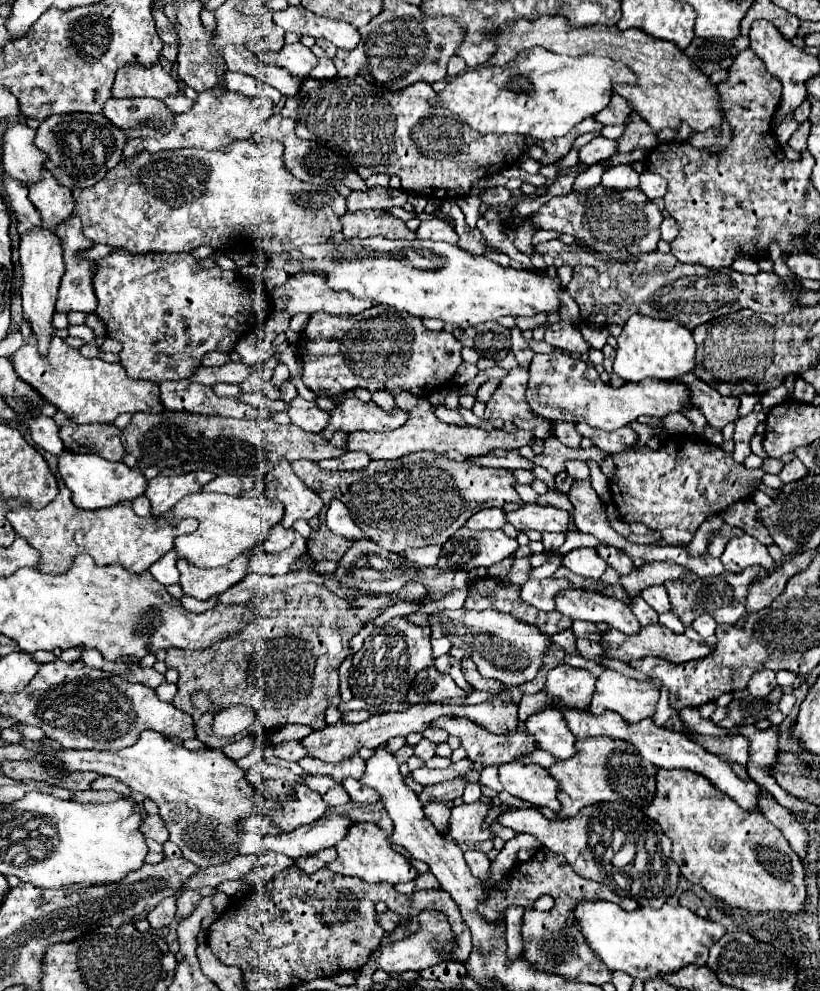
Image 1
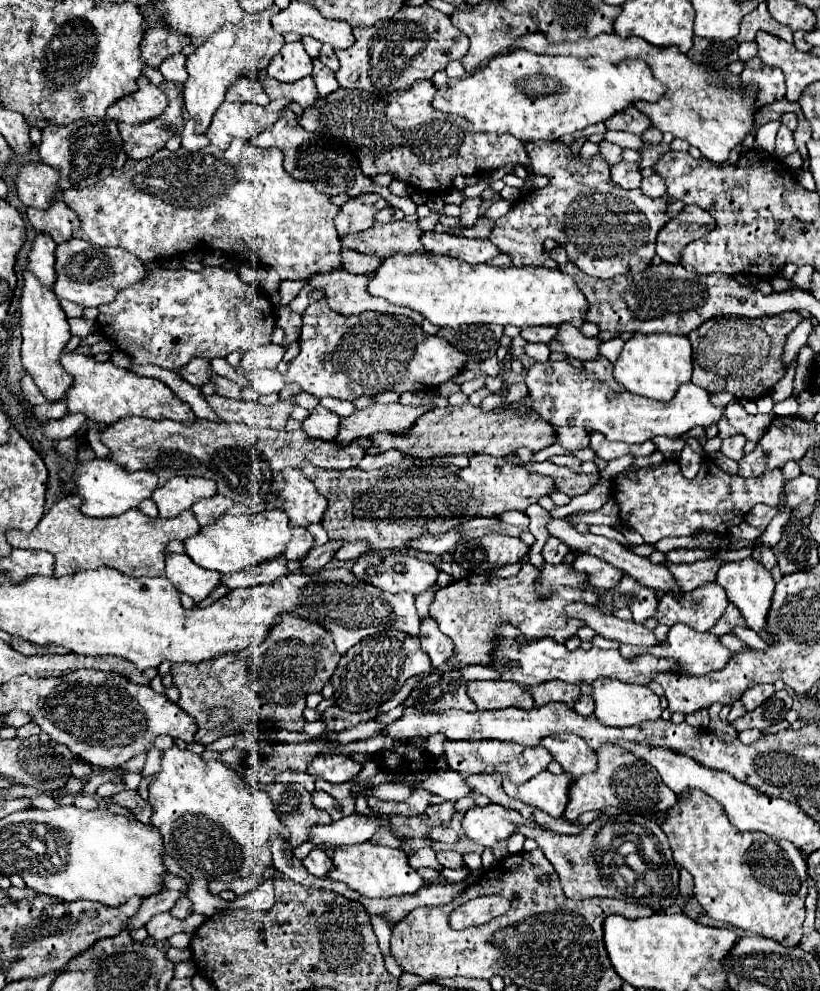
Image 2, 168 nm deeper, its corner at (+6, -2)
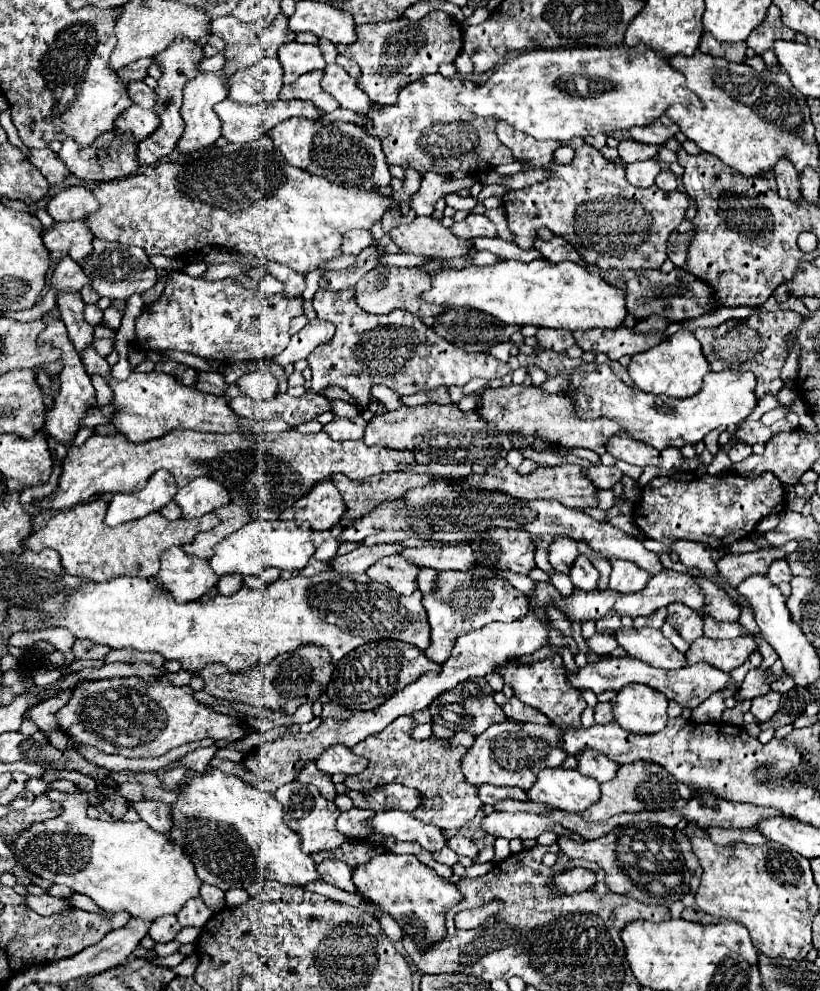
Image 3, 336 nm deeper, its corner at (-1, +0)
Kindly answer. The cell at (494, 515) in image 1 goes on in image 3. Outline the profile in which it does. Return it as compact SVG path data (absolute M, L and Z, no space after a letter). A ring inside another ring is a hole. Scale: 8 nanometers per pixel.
M398 542L376 544L372 548L360 546L354 552L336 558L334 560L334 570L338 570L338 572L364 572L372 562L380 560L382 556L390 556L390 554L396 554L396 552L402 552L402 550L406 550L406 546L402 546Z

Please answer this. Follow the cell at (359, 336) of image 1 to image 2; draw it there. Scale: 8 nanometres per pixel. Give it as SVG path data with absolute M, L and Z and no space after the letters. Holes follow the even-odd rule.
M327 300L311 302L303 312L301 328L301 352L289 364L285 376L276 370L259 369L247 374L251 388L259 394L271 394L281 390L287 382L297 382L303 392L323 398L333 396L353 402L359 396L377 396L381 392L427 392L439 384L457 376L469 356L455 350L447 340L429 336L419 324L407 316L363 312L357 316L343 316L327 306ZM375 322L375 324L371 324ZM405 322L405 324L403 324Z

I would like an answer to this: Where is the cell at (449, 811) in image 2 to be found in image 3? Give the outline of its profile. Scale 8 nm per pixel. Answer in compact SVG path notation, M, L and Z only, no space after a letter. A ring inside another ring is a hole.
M402 716L396 718L386 730L372 734L364 742L356 744L352 752L358 756L368 758L368 768L360 776L348 778L350 788L374 788L376 784L386 784L386 782L400 782L404 786L416 788L422 792L424 802L422 808L414 812L414 816L422 822L436 824L438 828L462 828L468 820L472 820L482 806L476 786L466 782L466 776L460 770L460 758L466 752L466 748L448 748L442 740L436 736L428 740L412 740L408 736L408 730L414 726L412 716Z

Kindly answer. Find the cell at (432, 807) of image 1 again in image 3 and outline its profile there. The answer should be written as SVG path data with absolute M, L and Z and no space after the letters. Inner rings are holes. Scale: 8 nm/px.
M452 836L452 838L448 838L448 842L446 842L456 854L460 854L460 856L468 856L468 858L476 858L476 854L478 854L478 848L476 848L476 844L470 840L470 838L466 838L466 836Z

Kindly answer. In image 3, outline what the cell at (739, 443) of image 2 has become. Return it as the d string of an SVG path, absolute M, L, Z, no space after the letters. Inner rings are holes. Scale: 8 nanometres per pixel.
M732 444L730 452L728 452L728 456L730 456L732 462L740 462L740 460L748 458L750 454L752 454L752 448L748 444Z

